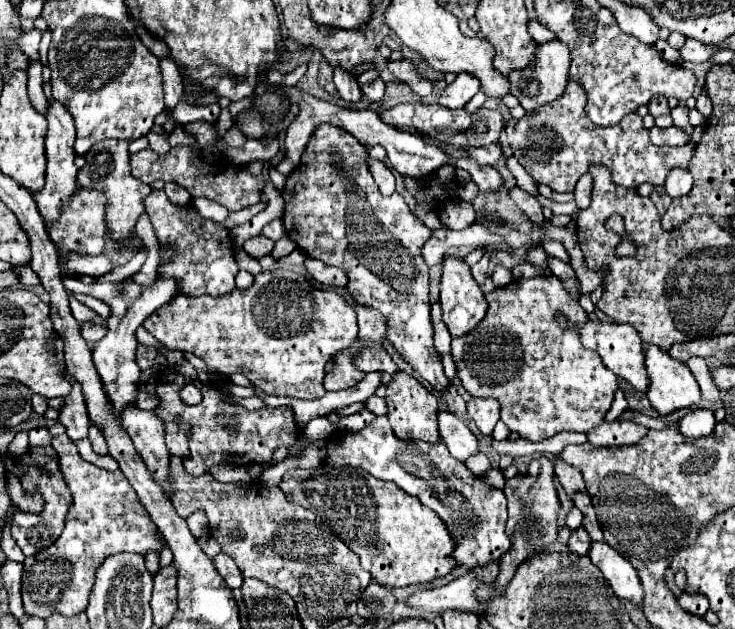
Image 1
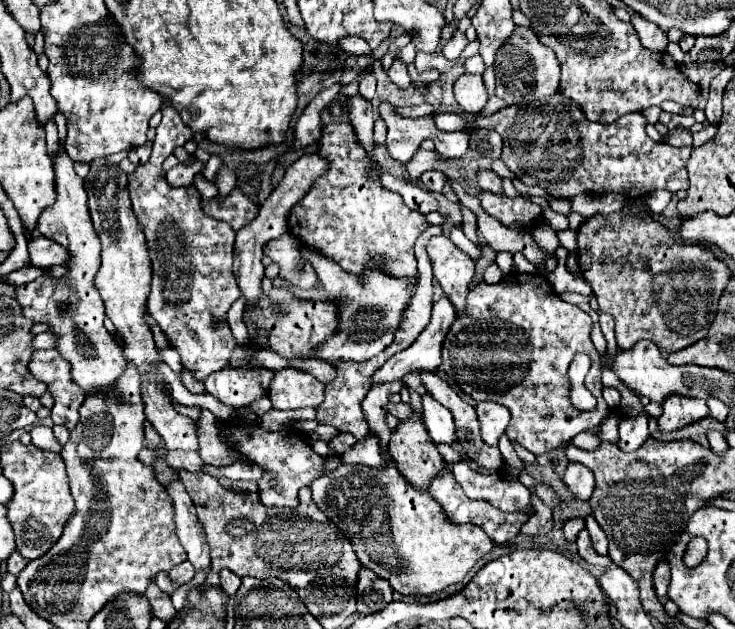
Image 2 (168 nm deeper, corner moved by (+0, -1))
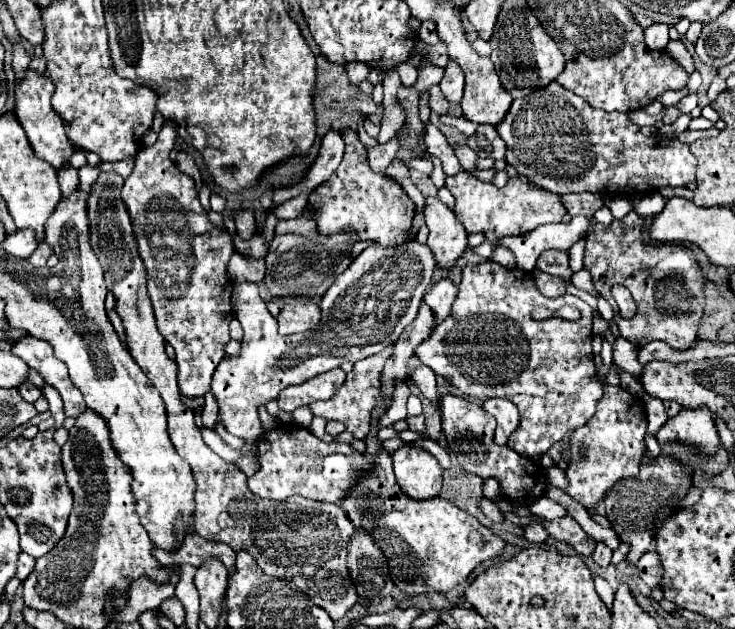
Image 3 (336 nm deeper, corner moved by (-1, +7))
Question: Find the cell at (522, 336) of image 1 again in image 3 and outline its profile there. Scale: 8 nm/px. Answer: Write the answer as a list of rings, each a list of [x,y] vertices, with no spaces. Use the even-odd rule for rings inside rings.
[[[485,260],[481,264],[467,264],[463,268],[463,280],[459,284],[457,298],[453,302],[451,314],[439,324],[433,334],[419,344],[415,356],[429,366],[435,374],[447,378],[453,386],[457,386],[465,396],[487,400],[487,398],[507,398],[519,408],[519,426],[509,436],[507,446],[519,454],[545,454],[555,442],[567,438],[573,430],[585,424],[597,406],[597,400],[603,396],[603,388],[595,370],[593,352],[591,352],[591,336],[593,336],[593,310],[577,296],[561,296],[557,302],[571,304],[581,310],[579,322],[569,322],[557,316],[535,320],[531,316],[535,306],[545,306],[551,298],[537,292],[537,284],[531,272],[523,272],[519,268],[501,268],[501,264],[493,260]]]

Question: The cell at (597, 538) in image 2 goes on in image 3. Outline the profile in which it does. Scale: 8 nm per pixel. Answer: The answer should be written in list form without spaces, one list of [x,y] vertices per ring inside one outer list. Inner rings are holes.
[[[595,544],[595,552],[593,552],[593,560],[599,564],[599,566],[609,566],[609,562],[611,562],[611,554],[613,554],[613,550],[607,546],[607,544]]]

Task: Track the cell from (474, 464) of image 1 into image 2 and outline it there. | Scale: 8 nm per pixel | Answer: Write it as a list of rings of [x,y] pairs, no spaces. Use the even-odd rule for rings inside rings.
[[[436,444],[436,448],[438,448],[438,452],[442,454],[442,458],[444,458],[448,464],[456,464],[456,462],[460,462],[460,460],[462,460],[460,452],[456,452],[452,446],[446,446],[446,444]]]

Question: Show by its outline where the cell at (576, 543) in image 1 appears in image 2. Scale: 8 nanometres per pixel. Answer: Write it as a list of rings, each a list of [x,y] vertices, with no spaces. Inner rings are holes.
[[[586,528],[580,530],[576,544],[578,544],[578,554],[580,554],[580,558],[584,558],[588,564],[596,564],[596,566],[608,566],[608,564],[610,564],[610,558],[604,558],[604,556],[596,554],[596,550],[592,548],[590,534],[588,534]]]

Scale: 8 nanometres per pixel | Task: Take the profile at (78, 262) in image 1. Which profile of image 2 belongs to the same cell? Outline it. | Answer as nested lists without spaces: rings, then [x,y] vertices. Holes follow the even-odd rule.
[[[44,236],[28,240],[28,252],[30,252],[30,266],[40,266],[44,270],[56,264],[64,264],[64,256],[68,256],[68,252],[60,248],[60,244],[52,244],[52,240]]]

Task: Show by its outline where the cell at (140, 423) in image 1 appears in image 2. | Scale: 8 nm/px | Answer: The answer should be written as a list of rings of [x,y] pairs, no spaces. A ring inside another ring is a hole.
[[[176,480],[176,484],[172,484],[172,488],[168,488],[168,494],[172,496],[172,502],[174,502],[176,534],[188,554],[188,560],[194,564],[196,570],[210,568],[210,564],[212,564],[210,548],[208,548],[206,536],[204,536],[204,528],[196,516],[192,498],[188,496],[188,492],[180,480]]]

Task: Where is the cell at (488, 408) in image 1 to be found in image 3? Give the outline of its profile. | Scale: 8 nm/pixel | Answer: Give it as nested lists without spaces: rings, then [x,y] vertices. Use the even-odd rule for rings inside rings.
[[[493,398],[493,400],[485,400],[483,402],[483,410],[489,412],[491,416],[495,416],[497,420],[497,430],[495,430],[495,444],[507,444],[509,434],[517,428],[519,424],[519,412],[517,408],[509,402],[509,400],[501,400],[501,398]]]

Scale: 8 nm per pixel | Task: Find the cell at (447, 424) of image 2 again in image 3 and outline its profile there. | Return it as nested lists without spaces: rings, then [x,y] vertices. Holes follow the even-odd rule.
[[[419,366],[413,374],[411,374],[413,382],[417,384],[417,388],[423,392],[423,396],[439,410],[439,396],[437,396],[437,384],[435,384],[435,374],[431,368],[427,366]]]

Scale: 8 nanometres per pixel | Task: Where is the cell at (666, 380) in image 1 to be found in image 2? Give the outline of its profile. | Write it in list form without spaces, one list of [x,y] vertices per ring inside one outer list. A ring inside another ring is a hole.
[[[672,396],[672,400],[662,404],[662,408],[664,414],[658,418],[660,432],[674,432],[708,416],[704,400],[684,400],[684,396]]]

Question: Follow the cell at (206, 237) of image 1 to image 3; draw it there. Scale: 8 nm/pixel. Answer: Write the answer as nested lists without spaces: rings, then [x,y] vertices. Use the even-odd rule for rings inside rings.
[[[165,120],[157,142],[135,156],[135,168],[121,188],[121,198],[131,212],[139,254],[147,268],[147,288],[157,328],[177,354],[179,388],[185,396],[197,398],[211,388],[211,376],[229,342],[233,288],[227,264],[235,244],[227,230],[211,224],[199,202],[195,180],[169,160],[175,138],[177,124]]]

